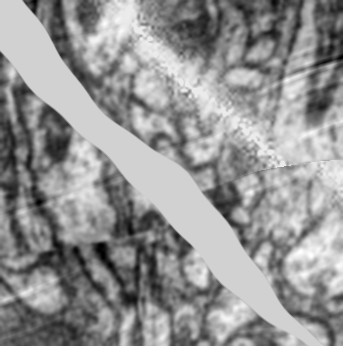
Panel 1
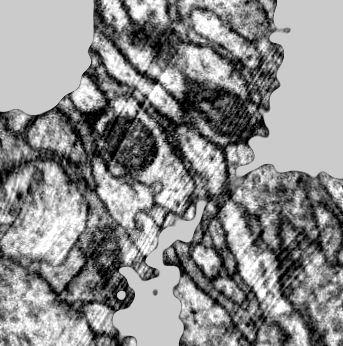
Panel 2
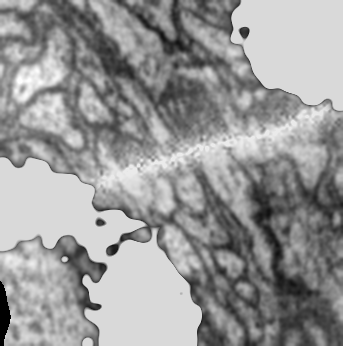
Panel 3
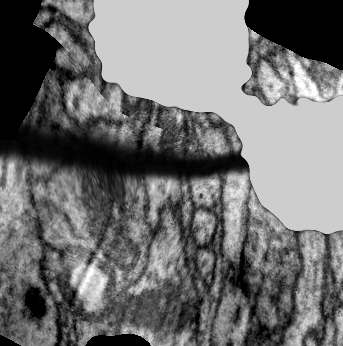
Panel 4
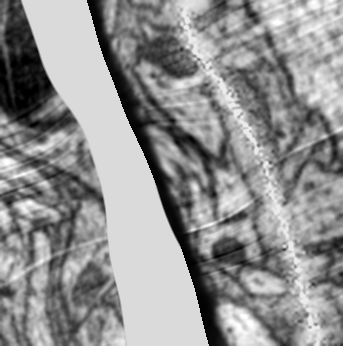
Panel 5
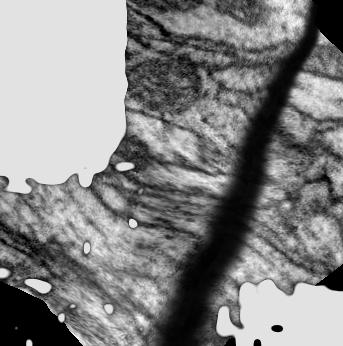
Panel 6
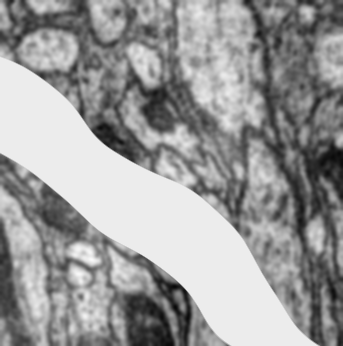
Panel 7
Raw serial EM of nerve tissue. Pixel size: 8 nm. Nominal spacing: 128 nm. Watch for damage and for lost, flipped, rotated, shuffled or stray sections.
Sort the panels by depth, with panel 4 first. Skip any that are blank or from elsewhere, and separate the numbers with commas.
4, 2, 3, 5, 1, 7, 6

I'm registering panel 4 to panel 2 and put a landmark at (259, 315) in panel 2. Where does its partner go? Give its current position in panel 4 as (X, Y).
(219, 317)

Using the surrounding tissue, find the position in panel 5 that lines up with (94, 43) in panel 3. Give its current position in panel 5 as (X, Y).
(281, 343)

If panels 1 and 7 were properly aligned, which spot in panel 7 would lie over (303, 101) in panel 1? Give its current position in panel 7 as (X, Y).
(3, 233)

